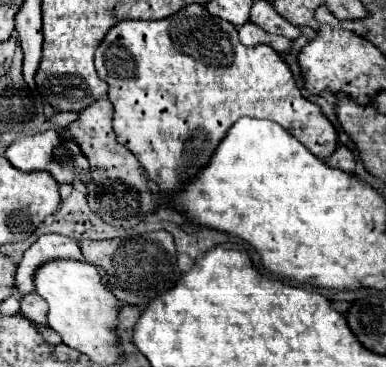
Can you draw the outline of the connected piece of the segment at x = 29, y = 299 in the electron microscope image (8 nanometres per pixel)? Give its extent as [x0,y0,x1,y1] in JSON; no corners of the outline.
[21,293,47,326]

